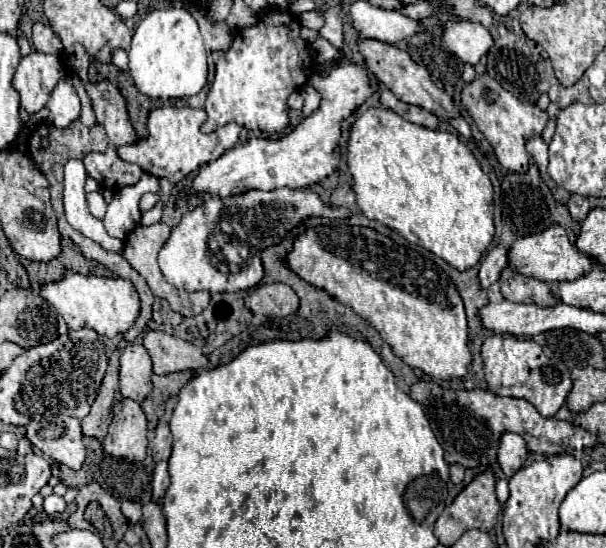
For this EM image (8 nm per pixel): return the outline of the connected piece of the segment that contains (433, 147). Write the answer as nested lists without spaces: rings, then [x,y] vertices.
[[[384,107],[368,109],[352,125],[348,167],[354,181],[352,189],[356,191],[356,203],[368,219],[398,231],[406,241],[432,251],[458,271],[472,269],[492,243],[492,183],[480,169],[472,151],[456,135],[414,125]]]

